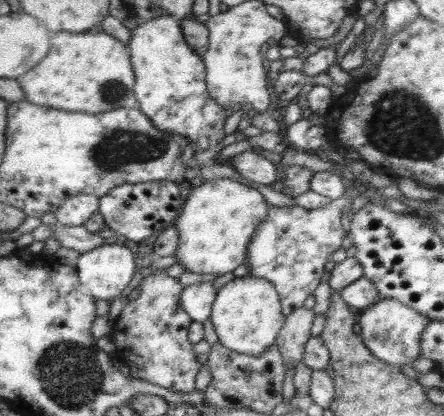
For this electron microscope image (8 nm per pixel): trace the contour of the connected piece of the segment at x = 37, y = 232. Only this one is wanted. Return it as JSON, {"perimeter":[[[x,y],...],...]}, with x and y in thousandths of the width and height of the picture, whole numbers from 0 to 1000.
{"perimeter":[[[128,534],[117,548],[108,548],[92,538],[88,548],[79,548],[74,558],[74,577],[104,579],[106,572],[124,572],[135,582],[135,591],[173,601],[178,608],[209,601],[234,584],[234,572],[221,567],[218,560],[198,558],[185,541],[164,546],[142,541]]]}

